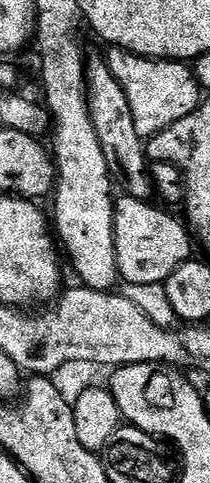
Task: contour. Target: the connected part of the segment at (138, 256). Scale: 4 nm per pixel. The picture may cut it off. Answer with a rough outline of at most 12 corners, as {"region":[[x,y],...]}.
{"region":[[126,194],[115,202],[120,277],[163,284],[192,259],[184,221]]}

